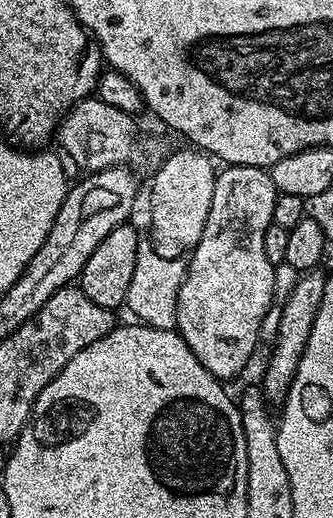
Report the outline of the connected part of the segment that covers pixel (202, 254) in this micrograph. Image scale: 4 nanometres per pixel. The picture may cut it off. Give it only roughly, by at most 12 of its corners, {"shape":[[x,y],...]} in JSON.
{"shape":[[269,171],[216,175],[174,328],[217,380],[275,303]]}

